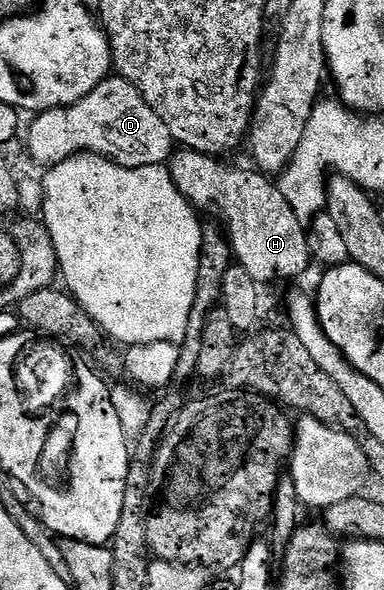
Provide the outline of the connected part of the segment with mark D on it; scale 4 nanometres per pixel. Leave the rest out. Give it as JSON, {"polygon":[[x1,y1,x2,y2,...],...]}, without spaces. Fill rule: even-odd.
{"polygon":[[119,77,104,79,90,93,86,93,82,101,74,101,74,105,41,111,33,119,36,120,26,127,28,151,34,162,44,163,43,165,55,165,75,155,91,153,111,157,123,167,145,167,167,164,174,154,174,140,170,129,166,129,166,121,162,121,162,117,158,117,158,113,154,113,154,109,146,105,142,93,138,93,138,89,130,85,130,81]]}

